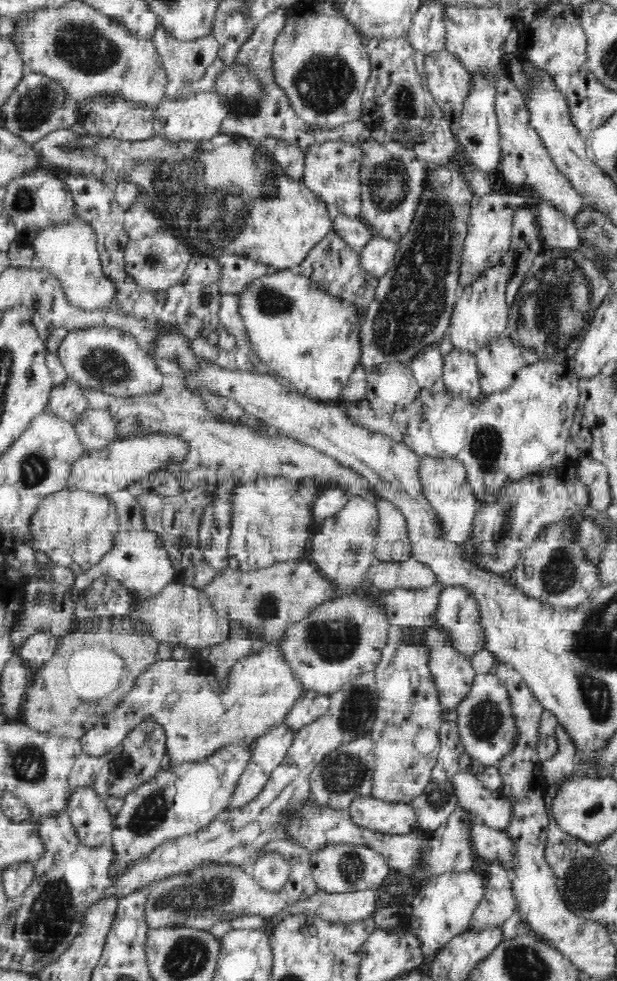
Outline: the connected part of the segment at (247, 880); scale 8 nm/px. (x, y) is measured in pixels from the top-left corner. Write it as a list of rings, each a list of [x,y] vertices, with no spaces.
[[[282,838],[270,841],[261,856],[275,852],[291,863],[291,875],[282,890],[272,893],[262,889],[253,877],[243,872],[240,867],[208,864],[186,876],[170,877],[149,885],[144,905],[145,923],[154,930],[184,927],[208,931],[222,921],[232,921],[239,916],[257,915],[270,918],[289,904],[314,893],[317,884],[308,851]]]

